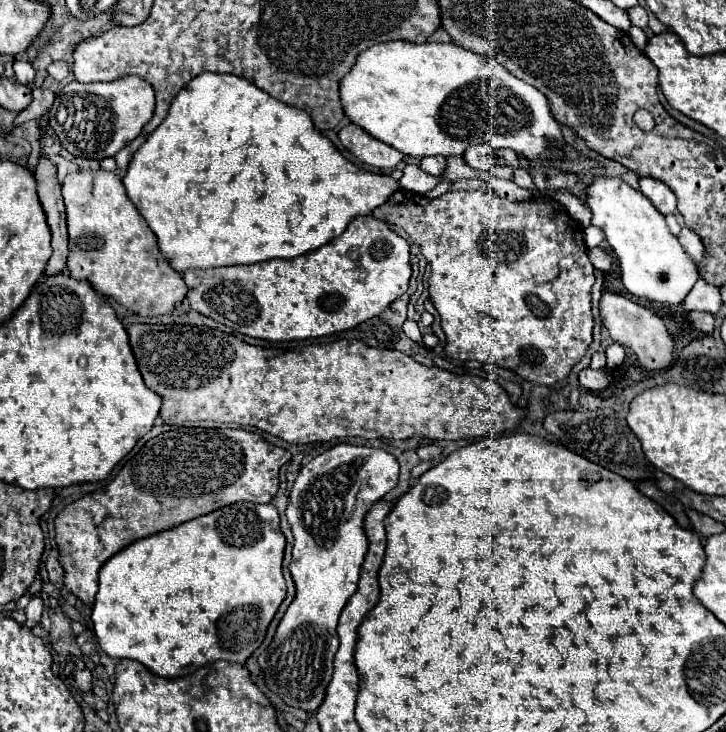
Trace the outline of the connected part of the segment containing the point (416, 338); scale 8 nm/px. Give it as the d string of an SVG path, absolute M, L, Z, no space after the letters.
M407 319L405 321L405 325L403 325L403 329L405 329L405 335L413 341L413 343L417 343L417 345L421 345L421 331L419 331L419 327L417 327L417 323L415 321L411 321L411 319Z

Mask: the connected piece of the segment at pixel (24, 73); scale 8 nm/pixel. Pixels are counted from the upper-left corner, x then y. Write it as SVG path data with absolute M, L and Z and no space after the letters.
M15 61L13 63L13 71L15 71L15 79L19 83L23 83L23 85L33 83L33 79L35 79L35 69L27 61Z

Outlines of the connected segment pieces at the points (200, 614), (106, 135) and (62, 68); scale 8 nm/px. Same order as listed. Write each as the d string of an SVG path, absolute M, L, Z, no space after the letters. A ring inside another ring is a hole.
M233 503L227 507L221 507L213 513L207 513L203 517L191 519L185 525L177 525L169 531L151 535L147 539L139 539L135 543L131 543L129 547L121 549L117 555L113 555L99 571L99 593L97 593L97 601L93 605L93 613L91 613L91 621L93 621L93 633L97 637L99 647L115 659L133 659L143 663L151 673L159 675L159 677L183 677L183 675L191 675L193 671L197 671L203 665L215 663L215 661L229 661L229 663L237 663L243 665L247 661L247 657L261 645L261 641L265 639L267 627L273 619L273 615L277 613L281 601L285 599L285 581L283 581L283 573L281 573L281 561L283 561L283 551L285 551L285 535L279 529L279 515L277 509L267 503Z
M125 77L115 81L101 83L79 83L71 81L55 97L55 103L49 109L49 125L63 143L63 147L85 159L105 159L115 157L127 143L131 143L143 129L143 125L153 117L155 109L155 91L149 81L141 77ZM59 105L65 105L67 119L57 123L55 113Z
M53 61L49 67L47 67L47 73L57 79L57 81L63 81L67 77L67 63L63 61Z

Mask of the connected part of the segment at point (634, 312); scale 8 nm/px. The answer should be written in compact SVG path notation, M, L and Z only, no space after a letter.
M603 293L601 301L599 301L599 311L601 311L601 321L607 327L613 341L635 351L635 355L643 367L647 367L647 369L669 367L671 353L673 353L673 341L671 341L663 321L655 313L651 313L649 309L633 303L631 299L623 297L623 295L615 295L615 293Z

